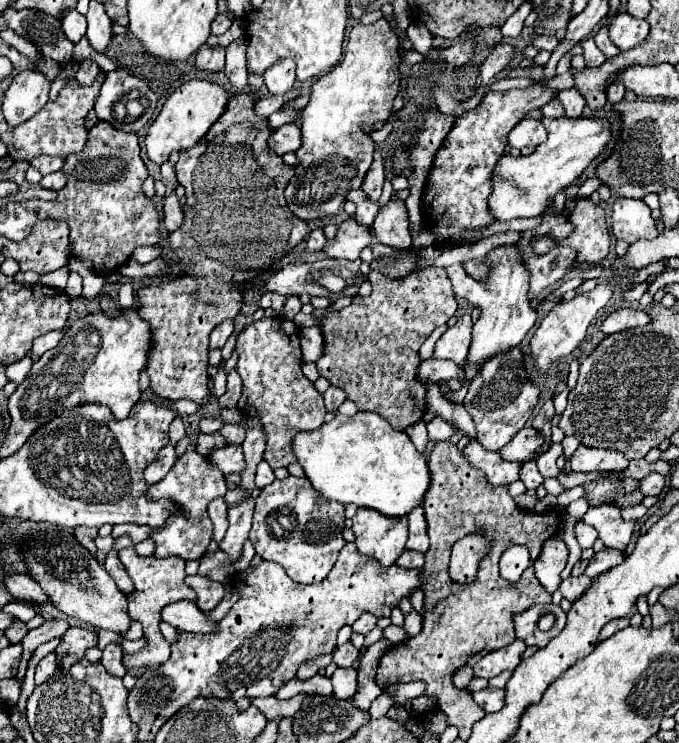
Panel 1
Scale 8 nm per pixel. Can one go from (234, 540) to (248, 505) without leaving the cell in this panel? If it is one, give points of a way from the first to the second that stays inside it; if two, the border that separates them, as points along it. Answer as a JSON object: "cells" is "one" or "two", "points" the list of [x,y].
{"cells":"one","points":[[237,540]]}

